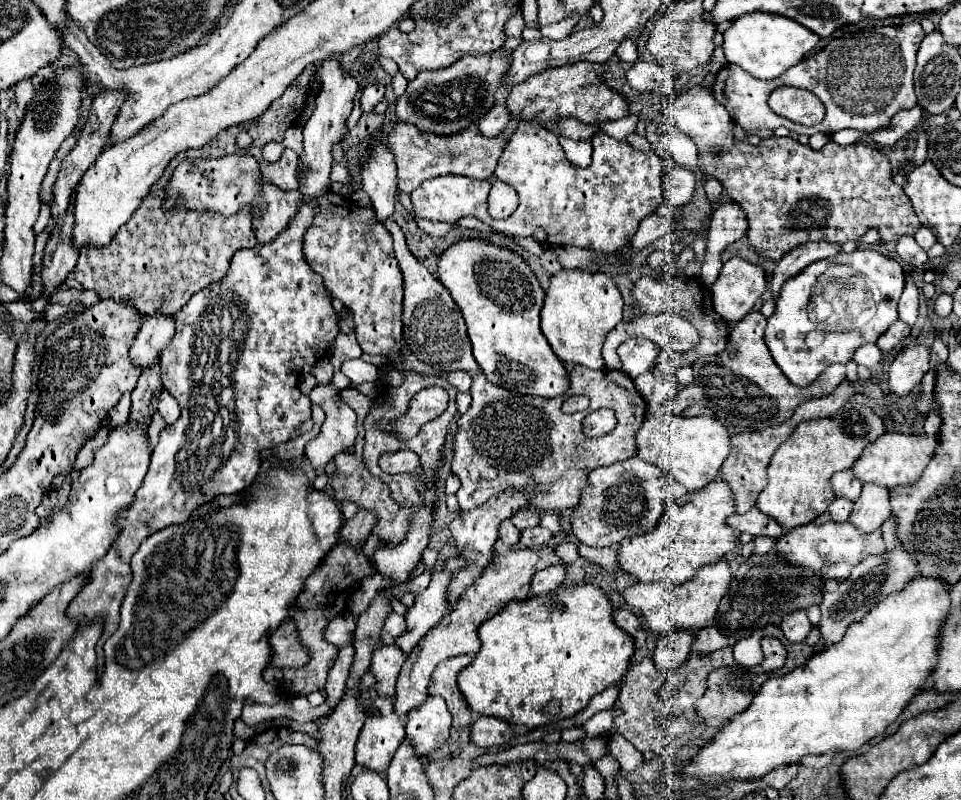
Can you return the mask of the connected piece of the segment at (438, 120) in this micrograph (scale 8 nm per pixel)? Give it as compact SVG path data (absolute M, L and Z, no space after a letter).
M491 51L485 55L465 55L449 67L435 71L421 71L413 81L407 83L407 89L395 103L395 115L401 121L409 121L423 131L431 133L457 133L467 125L479 121L493 105L497 79L501 79L501 71L505 71L505 63L509 63L509 51Z

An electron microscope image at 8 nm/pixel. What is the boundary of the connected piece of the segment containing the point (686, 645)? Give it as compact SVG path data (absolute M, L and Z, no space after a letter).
M679 629L675 633L663 635L653 653L653 661L667 673L675 673L677 667L689 657L695 639L695 629Z

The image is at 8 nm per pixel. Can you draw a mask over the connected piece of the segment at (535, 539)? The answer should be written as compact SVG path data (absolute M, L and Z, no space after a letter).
M529 527L529 529L521 531L521 537L519 537L517 547L537 549L537 547L547 545L551 539L553 539L553 533L551 533L549 529L543 529L543 527Z

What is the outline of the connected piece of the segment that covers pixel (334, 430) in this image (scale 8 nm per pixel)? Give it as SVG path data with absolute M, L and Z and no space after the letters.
M317 385L309 393L309 399L313 403L321 405L325 415L327 415L327 419L321 427L321 433L305 445L305 457L309 459L313 469L319 471L319 473L325 471L325 467L335 459L335 455L345 453L347 449L351 449L355 445L355 439L357 439L357 415L355 415L353 409L349 409L345 403L341 403L341 399L337 399L337 395L339 395L339 391L333 385Z

